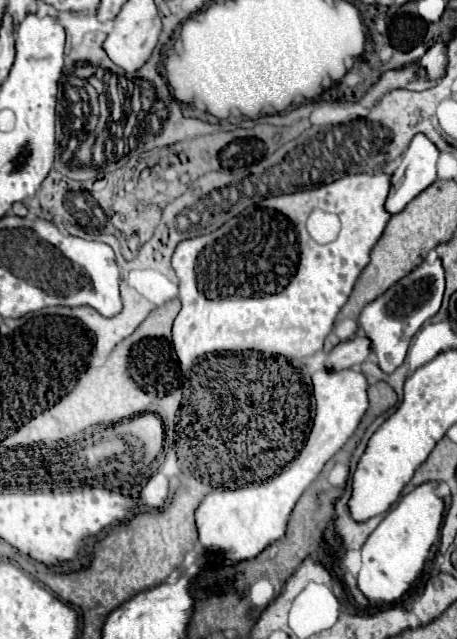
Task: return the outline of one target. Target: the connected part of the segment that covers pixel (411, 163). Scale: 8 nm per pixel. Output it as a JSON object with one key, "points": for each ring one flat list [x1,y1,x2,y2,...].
{"points":[[434,144,430,148,408,148,404,152,400,164,392,172,386,212,402,212,410,200,434,184,438,156,440,152]]}

